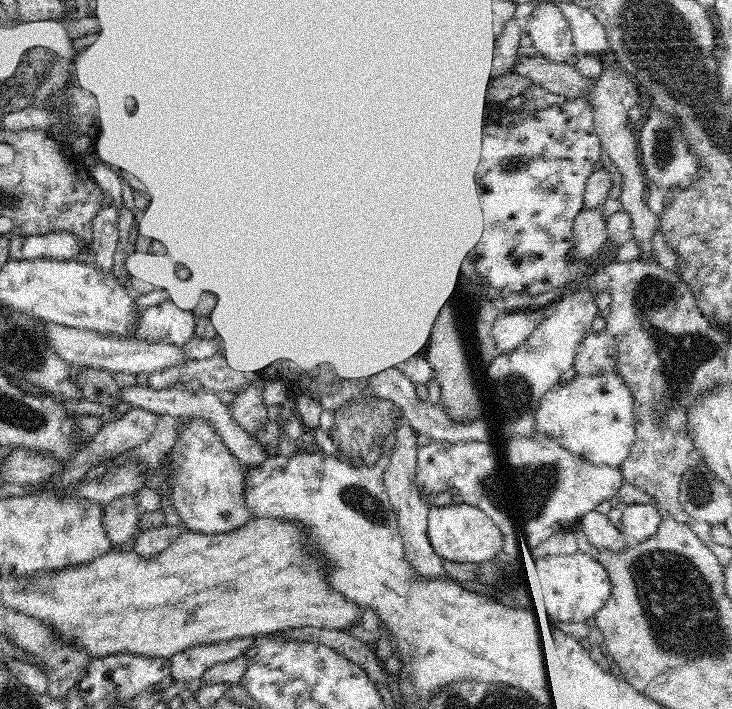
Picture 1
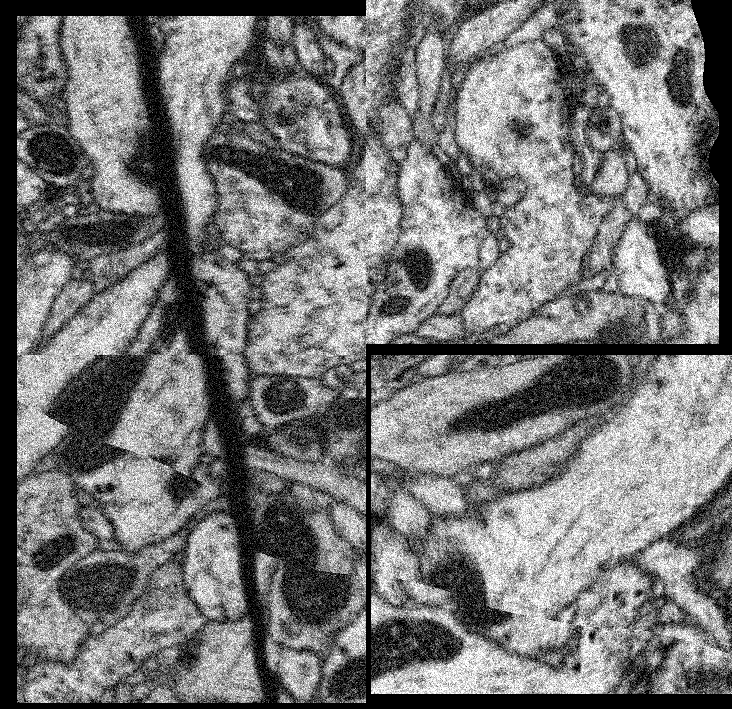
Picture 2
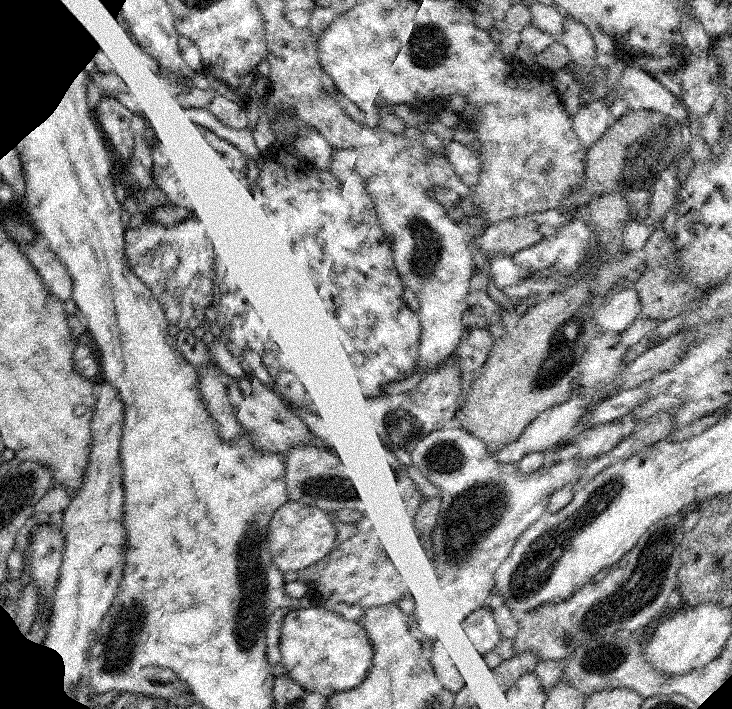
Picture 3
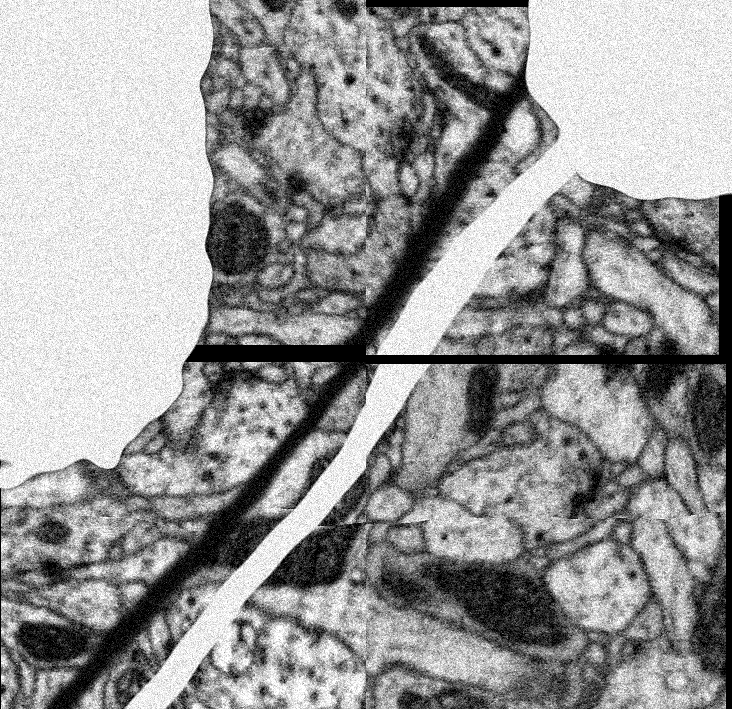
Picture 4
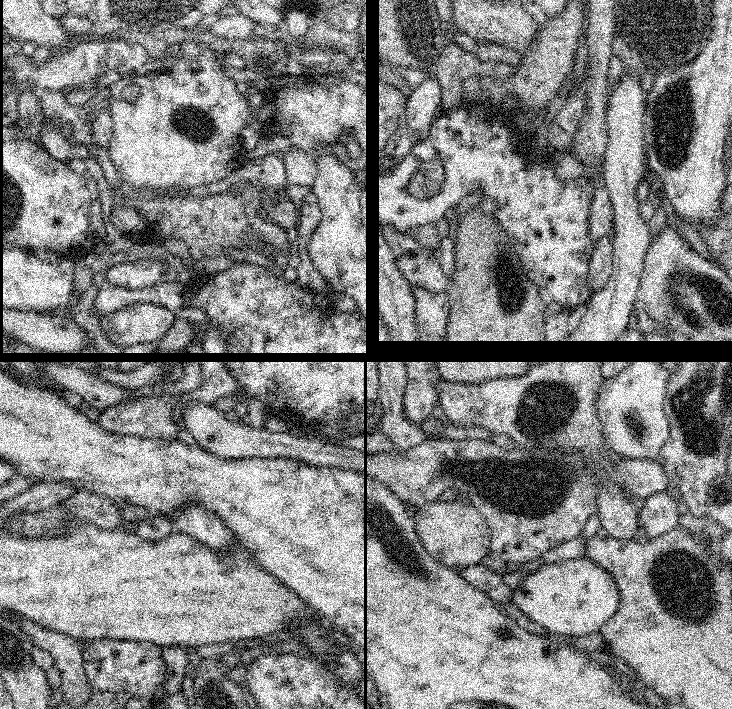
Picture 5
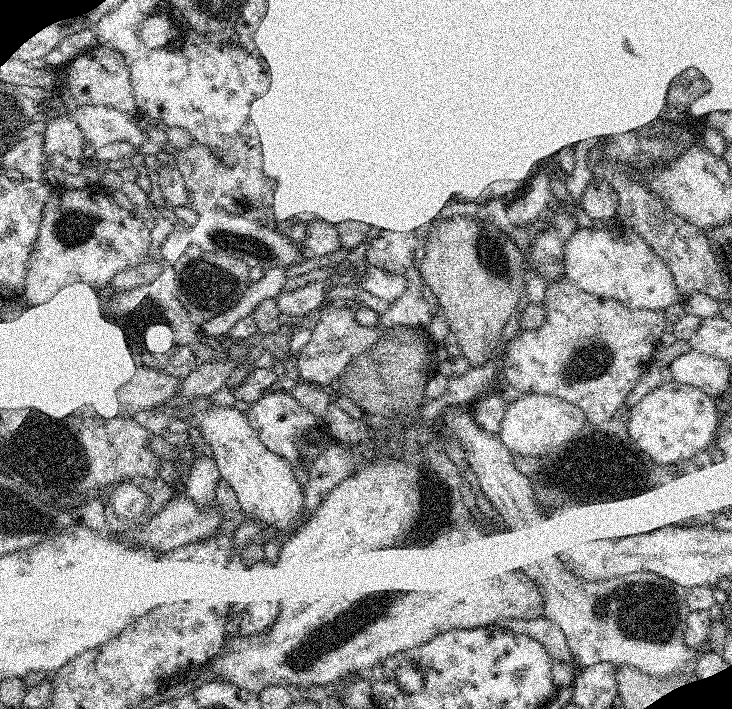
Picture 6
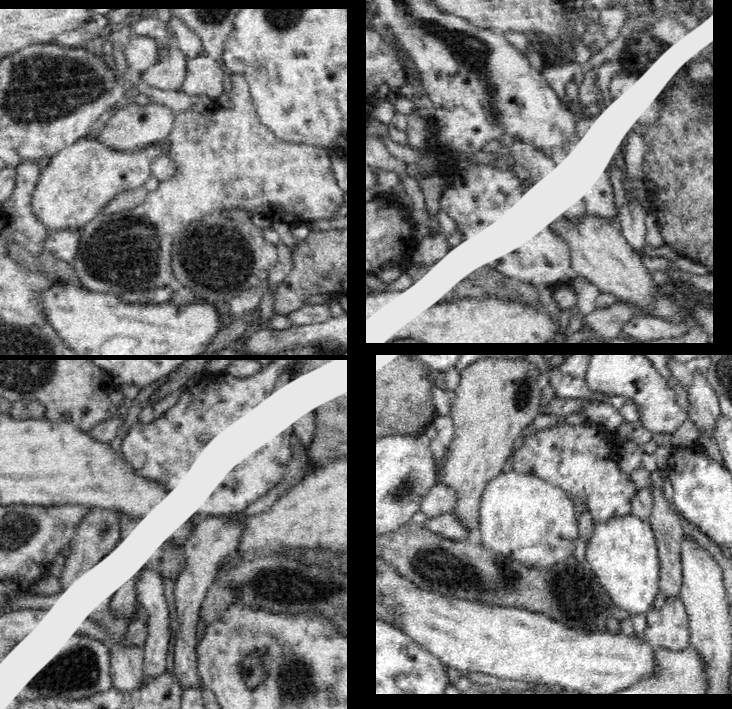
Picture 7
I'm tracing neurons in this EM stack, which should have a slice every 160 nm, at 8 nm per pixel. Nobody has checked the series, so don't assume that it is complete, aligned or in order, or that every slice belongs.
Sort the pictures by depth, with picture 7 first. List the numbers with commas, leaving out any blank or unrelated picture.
7, 4, 6, 1, 5, 3, 2

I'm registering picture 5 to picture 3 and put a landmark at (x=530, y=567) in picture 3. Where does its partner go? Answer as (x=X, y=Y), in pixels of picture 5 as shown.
(x=634, y=429)

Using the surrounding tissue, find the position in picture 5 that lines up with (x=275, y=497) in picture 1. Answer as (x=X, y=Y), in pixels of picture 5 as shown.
(x=255, y=493)

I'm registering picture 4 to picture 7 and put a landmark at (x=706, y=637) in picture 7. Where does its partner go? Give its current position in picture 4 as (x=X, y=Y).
(x=685, y=669)

